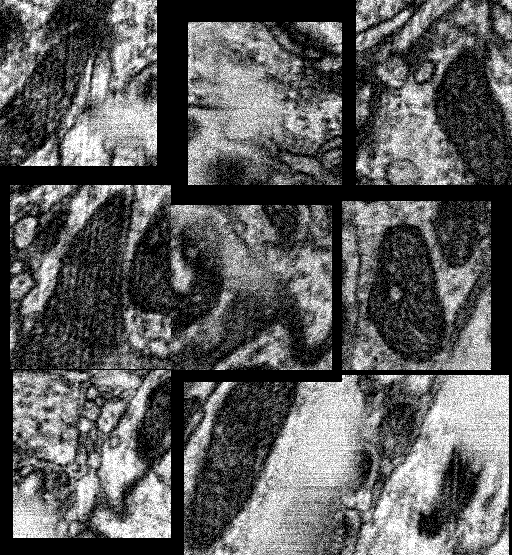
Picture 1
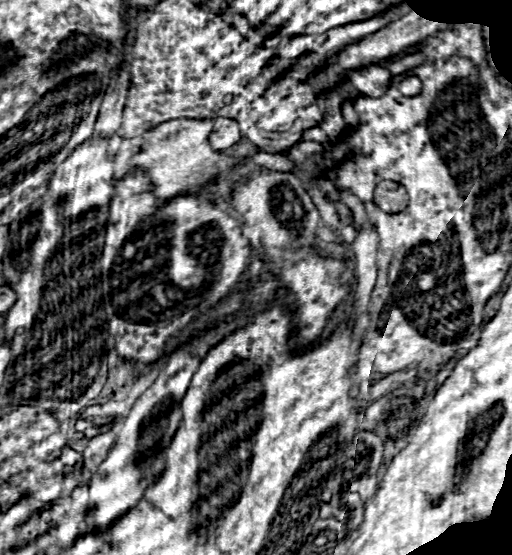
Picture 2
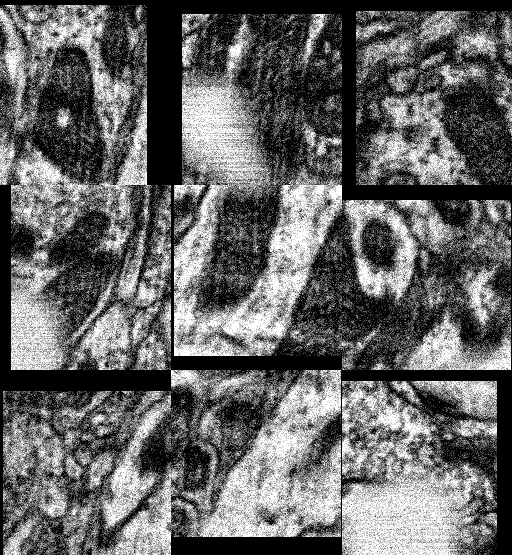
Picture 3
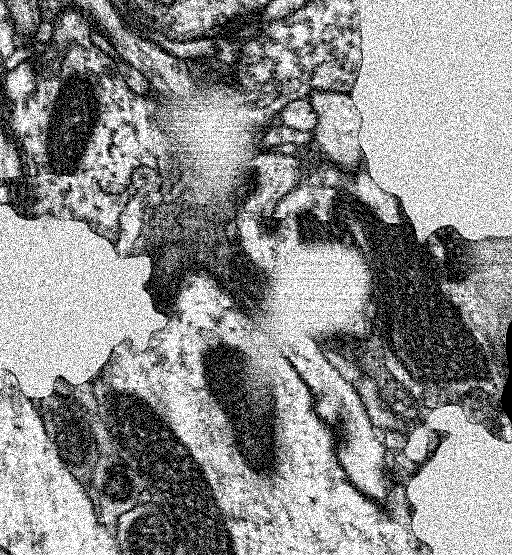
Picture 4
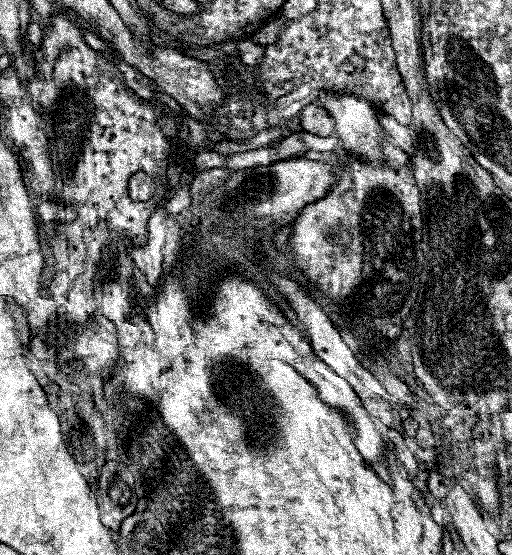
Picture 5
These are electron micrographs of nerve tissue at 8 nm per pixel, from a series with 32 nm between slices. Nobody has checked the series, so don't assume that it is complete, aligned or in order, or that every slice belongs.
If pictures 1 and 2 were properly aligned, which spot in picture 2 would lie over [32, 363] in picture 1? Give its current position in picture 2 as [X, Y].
[26, 380]

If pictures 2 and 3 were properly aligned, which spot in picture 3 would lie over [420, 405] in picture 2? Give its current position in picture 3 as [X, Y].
[260, 415]

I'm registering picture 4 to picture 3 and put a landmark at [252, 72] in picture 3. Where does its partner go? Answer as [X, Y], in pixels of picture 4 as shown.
[420, 267]

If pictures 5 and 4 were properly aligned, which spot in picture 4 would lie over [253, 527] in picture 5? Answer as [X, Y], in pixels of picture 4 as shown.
[243, 541]

